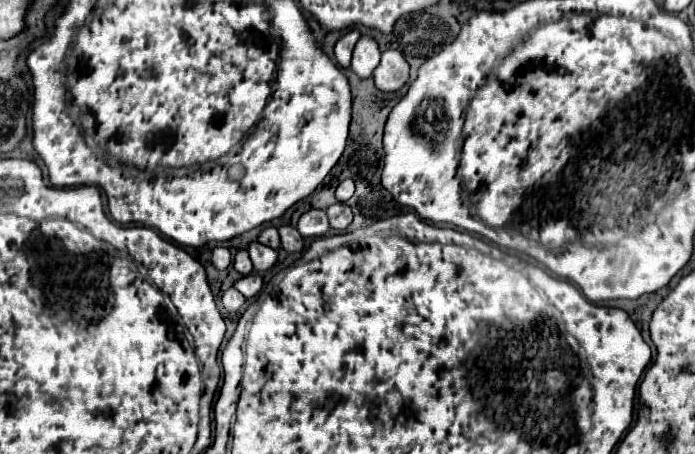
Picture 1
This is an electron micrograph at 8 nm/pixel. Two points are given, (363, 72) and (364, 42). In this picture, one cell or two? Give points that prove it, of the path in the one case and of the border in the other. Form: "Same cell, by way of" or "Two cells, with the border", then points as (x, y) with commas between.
Same cell, by way of (365, 57)

